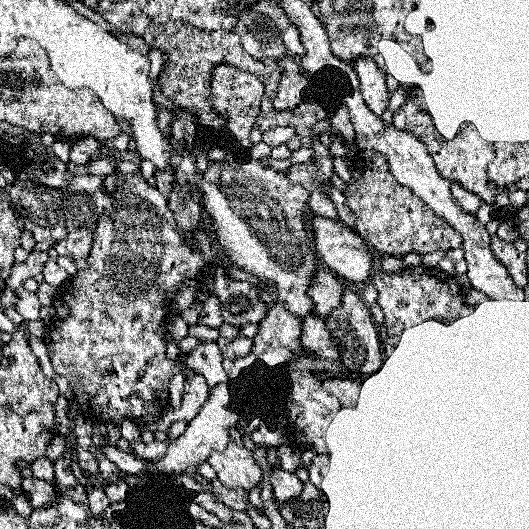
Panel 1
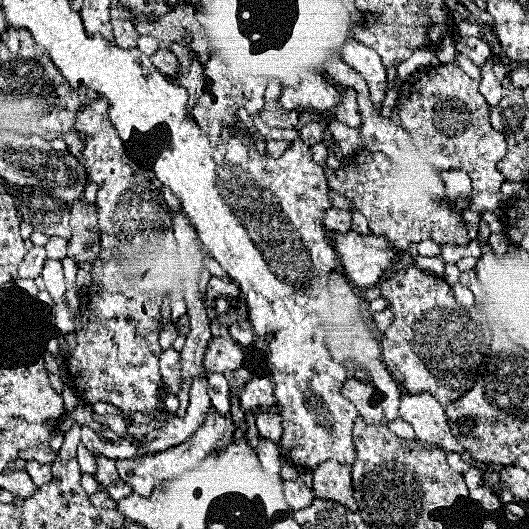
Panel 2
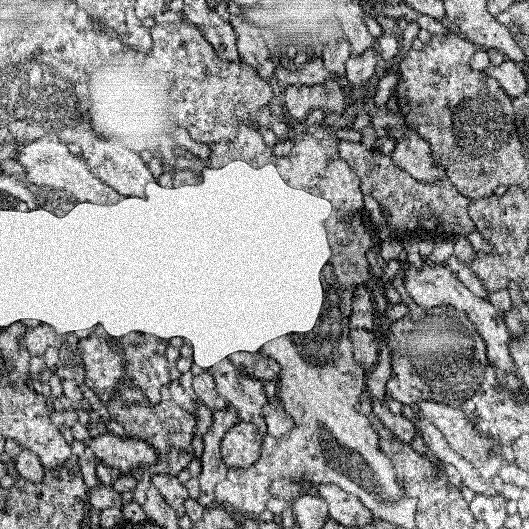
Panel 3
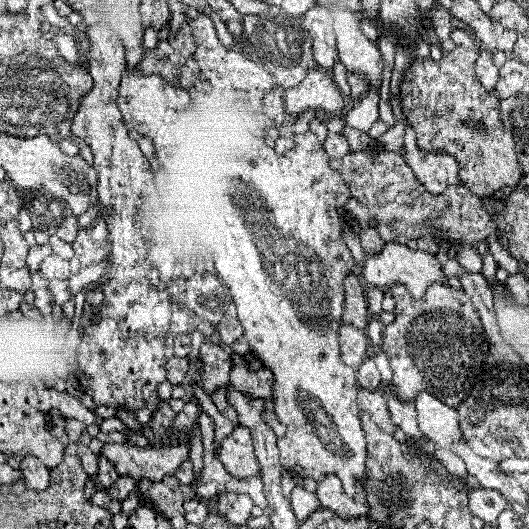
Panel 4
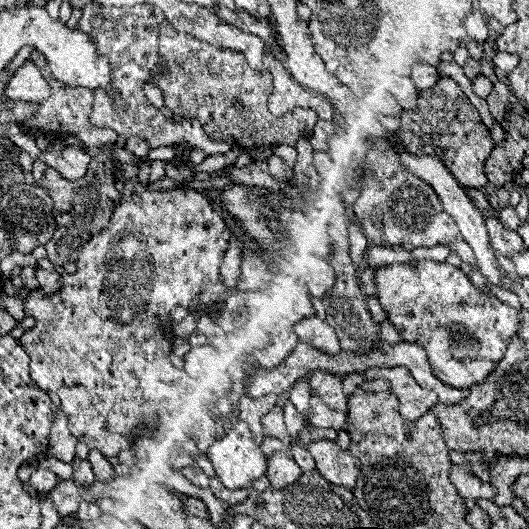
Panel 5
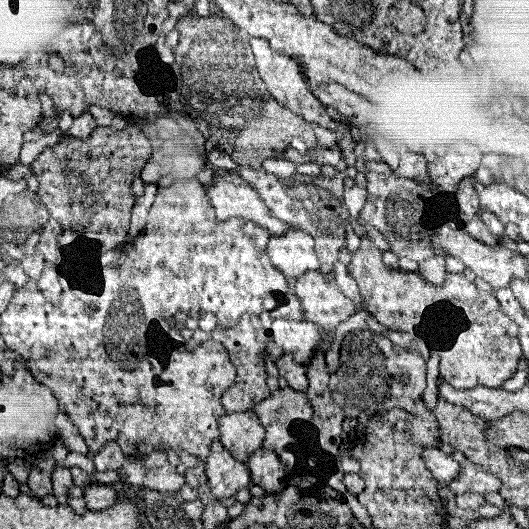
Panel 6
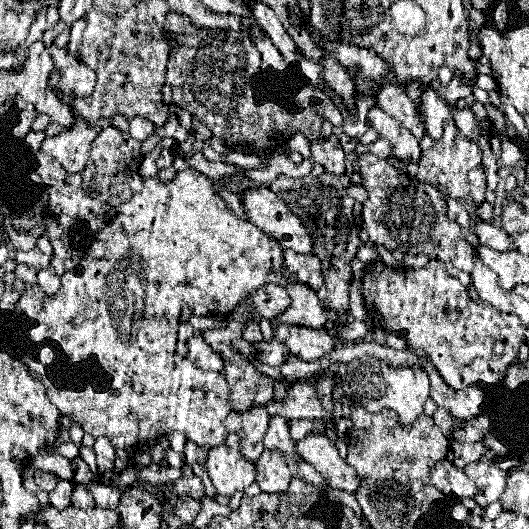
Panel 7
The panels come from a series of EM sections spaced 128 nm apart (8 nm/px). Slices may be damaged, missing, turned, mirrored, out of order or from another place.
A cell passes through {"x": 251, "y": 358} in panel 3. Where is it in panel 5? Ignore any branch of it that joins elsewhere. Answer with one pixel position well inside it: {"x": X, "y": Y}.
{"x": 251, "y": 410}

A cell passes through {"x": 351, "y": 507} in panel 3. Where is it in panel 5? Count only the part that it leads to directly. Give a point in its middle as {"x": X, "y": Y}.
{"x": 337, "y": 467}

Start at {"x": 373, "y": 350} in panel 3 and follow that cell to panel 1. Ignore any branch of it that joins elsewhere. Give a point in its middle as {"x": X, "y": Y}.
{"x": 316, "y": 339}

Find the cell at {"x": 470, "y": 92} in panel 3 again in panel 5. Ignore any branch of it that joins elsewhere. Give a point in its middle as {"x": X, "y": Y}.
{"x": 446, "y": 127}

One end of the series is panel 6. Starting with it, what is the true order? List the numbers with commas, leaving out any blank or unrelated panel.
6, 7, 5, 1, 2, 4, 3

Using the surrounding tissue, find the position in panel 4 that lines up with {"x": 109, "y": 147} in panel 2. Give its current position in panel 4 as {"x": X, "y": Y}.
{"x": 109, "y": 147}

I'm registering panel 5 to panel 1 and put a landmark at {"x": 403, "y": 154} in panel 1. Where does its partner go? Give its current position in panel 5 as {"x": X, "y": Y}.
{"x": 407, "y": 146}

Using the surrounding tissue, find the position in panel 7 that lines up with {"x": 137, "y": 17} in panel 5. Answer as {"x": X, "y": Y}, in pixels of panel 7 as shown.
{"x": 141, "y": 10}

